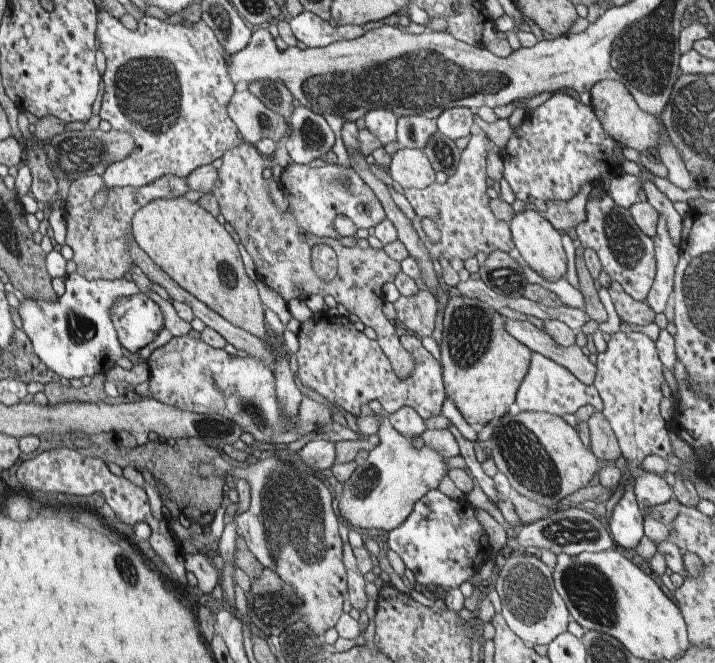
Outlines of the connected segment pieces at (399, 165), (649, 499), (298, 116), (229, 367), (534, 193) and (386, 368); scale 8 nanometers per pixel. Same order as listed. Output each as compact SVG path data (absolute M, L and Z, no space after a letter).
M400 148L386 169L403 189L425 189L435 182L435 168L422 149Z
M646 471L635 478L635 486L637 502L643 509L666 504L674 496L667 479Z
M301 105L288 120L292 132L284 140L292 162L307 165L314 159L329 157L334 145L334 131L326 119Z
M190 335L171 339L147 359L151 397L192 414L218 414L250 432L263 451L272 450L272 438L292 430L296 418L287 417L279 405L276 373L262 360L231 355Z
M557 91L538 108L530 110L522 124L513 129L506 149L501 152L505 166L503 177L508 181L516 198L536 206L543 215L550 201L570 200L581 192L586 183L599 186L602 184L600 178L614 177L622 173L621 166L614 161L613 150L616 146L620 147L604 132L591 105L578 102L566 91Z
M318 311L310 320L301 323L297 338L300 347L296 360L300 382L342 411L346 410L358 417L364 404L378 400L387 416L402 407L415 408L423 420L441 414L442 403L447 395L442 365L416 335L407 333L399 336L402 346L414 361L413 371L403 379L395 373L377 341L368 338L364 331L358 331L350 318L329 316L328 312Z

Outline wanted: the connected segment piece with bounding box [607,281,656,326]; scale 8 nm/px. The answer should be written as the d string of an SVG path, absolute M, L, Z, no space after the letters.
M612 281L607 289L622 321L636 324L636 326L646 326L646 324L654 322L656 313L652 307L646 301L638 302L632 298L618 281Z

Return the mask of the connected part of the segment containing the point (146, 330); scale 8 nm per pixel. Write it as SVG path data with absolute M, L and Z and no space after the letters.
M143 292L117 298L112 308L112 319L122 346L132 354L154 342L164 328L164 316L158 304Z

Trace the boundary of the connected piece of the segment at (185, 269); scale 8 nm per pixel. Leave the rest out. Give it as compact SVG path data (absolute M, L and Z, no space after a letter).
M186 197L154 199L137 212L133 234L138 246L178 286L234 326L247 330L266 343L264 308L258 298L258 288L244 272L238 244L213 214Z

